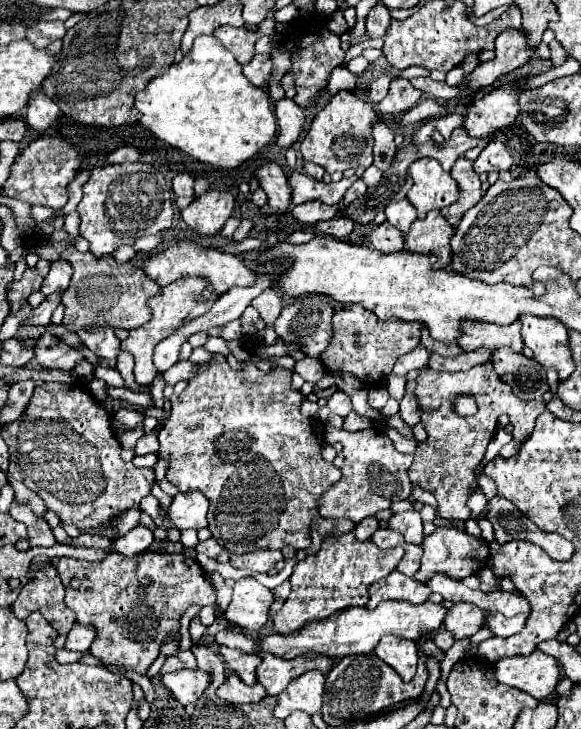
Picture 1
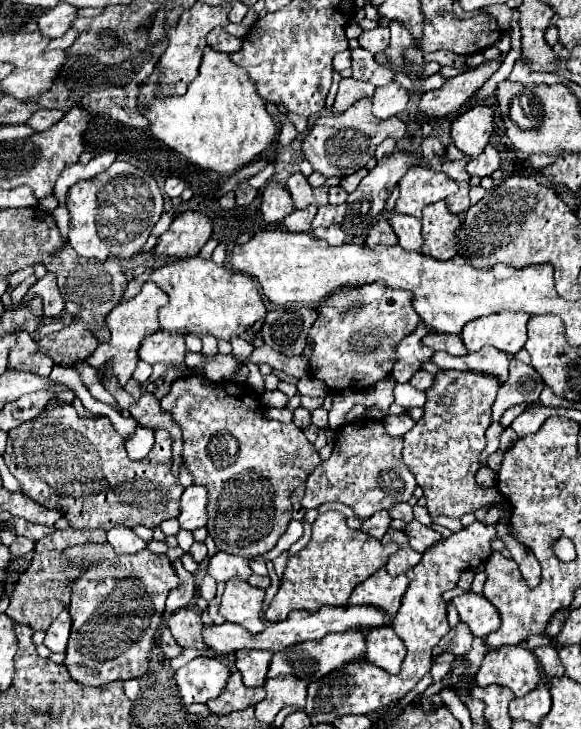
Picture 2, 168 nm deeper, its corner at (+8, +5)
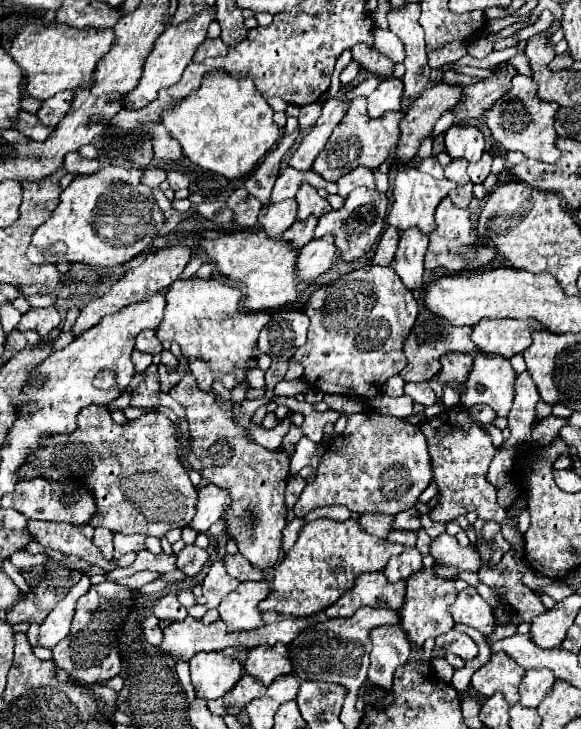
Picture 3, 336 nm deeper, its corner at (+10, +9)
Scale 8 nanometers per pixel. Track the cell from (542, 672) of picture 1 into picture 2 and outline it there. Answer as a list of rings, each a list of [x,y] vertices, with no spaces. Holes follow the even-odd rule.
[[[517,645],[489,651],[475,675],[479,687],[503,685],[517,697],[523,697],[539,687],[541,667],[533,651]]]

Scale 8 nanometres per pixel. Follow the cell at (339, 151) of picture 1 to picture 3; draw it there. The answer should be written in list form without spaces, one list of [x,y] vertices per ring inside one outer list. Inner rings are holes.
[[[357,97],[351,101],[351,107],[347,109],[341,123],[331,133],[325,149],[319,153],[317,161],[313,163],[313,171],[319,173],[325,181],[337,181],[339,177],[351,173],[355,167],[367,167],[377,169],[381,163],[389,159],[393,149],[399,141],[399,123],[403,119],[403,113],[385,113],[379,119],[371,119],[367,115],[367,101],[365,97]]]

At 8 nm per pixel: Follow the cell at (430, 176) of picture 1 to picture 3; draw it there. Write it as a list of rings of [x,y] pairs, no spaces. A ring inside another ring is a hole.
[[[403,167],[397,171],[395,177],[395,187],[393,187],[393,205],[389,209],[387,215],[387,223],[399,231],[407,231],[411,227],[417,227],[421,233],[429,235],[435,229],[435,209],[441,203],[443,197],[447,197],[447,193],[453,189],[453,181],[449,179],[433,179],[427,173],[421,173],[415,167]]]

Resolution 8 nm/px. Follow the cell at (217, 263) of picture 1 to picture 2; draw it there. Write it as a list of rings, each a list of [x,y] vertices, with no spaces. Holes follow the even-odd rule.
[[[199,255],[173,261],[151,271],[151,281],[155,281],[169,295],[169,305],[159,309],[159,323],[165,331],[183,331],[205,335],[211,333],[217,339],[229,341],[233,335],[241,335],[257,319],[267,315],[263,299],[259,295],[257,283],[237,271],[229,271],[225,265],[217,265],[213,259],[203,259]]]

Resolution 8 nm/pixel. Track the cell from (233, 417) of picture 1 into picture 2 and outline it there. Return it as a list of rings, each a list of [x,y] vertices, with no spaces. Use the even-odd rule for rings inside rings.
[[[198,376],[179,378],[161,399],[161,407],[173,417],[173,423],[179,425],[183,433],[183,463],[191,473],[193,483],[203,485],[209,491],[207,531],[217,549],[243,557],[257,557],[273,549],[291,521],[291,493],[305,485],[309,473],[321,463],[313,443],[295,423],[267,419],[259,393],[249,385],[235,381],[209,383]]]

